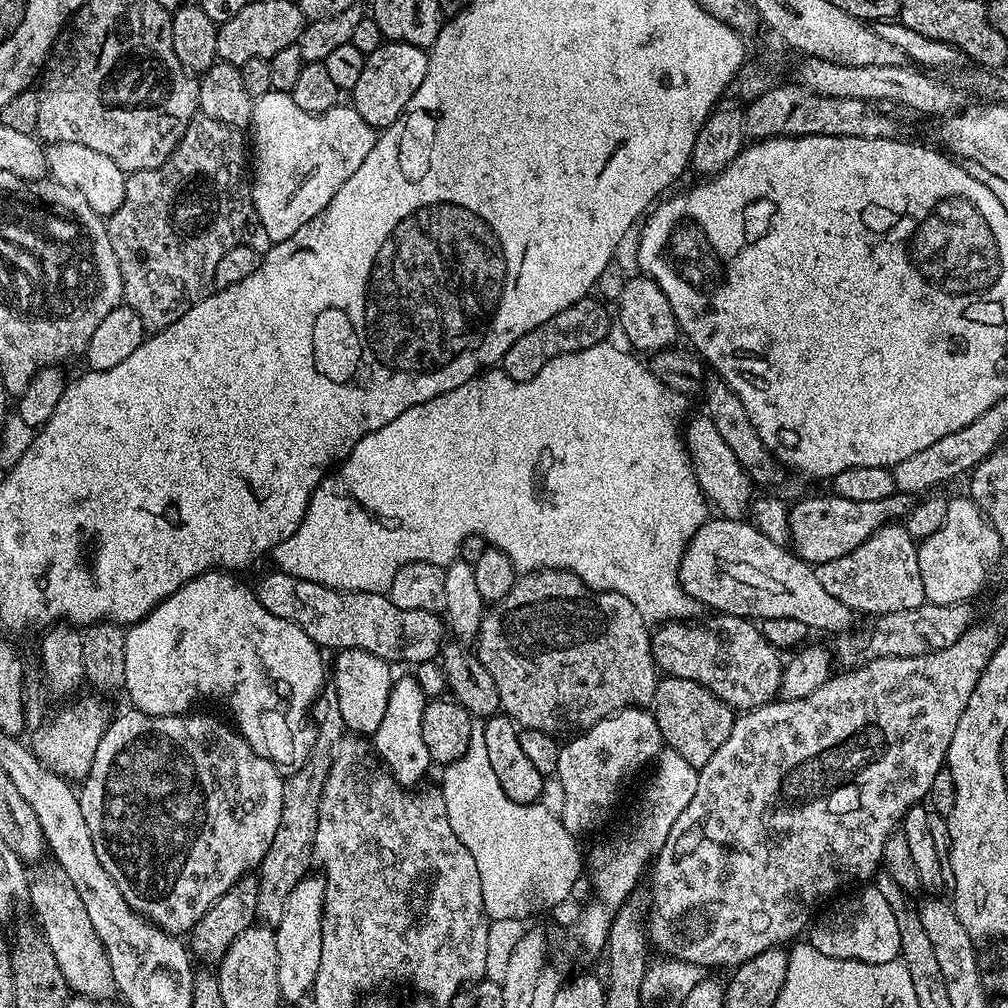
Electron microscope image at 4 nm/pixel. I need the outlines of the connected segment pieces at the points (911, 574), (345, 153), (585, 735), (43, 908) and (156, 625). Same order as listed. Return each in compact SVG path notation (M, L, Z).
M903 523L884 524L862 546L842 558L834 558L827 566L816 568L818 582L838 602L846 602L853 613L905 612L926 603L922 590L922 574L918 574L918 541L907 532Z
M270 91L253 100L250 125L252 205L262 222L262 230L266 230L269 238L274 242L290 238L290 234L298 234L306 222L322 214L330 198L342 190L342 182L346 182L346 178L366 162L366 154L374 150L377 135L377 129L372 128L370 122L366 122L362 114L351 106L337 106L322 114L310 114L306 110L298 110L294 98L286 92Z
M643 707L616 712L566 743L560 747L555 777L562 792L558 815L563 828L573 836L596 827L613 808L620 785L648 762L655 761L664 748L656 717Z
M59 870L44 872L41 876L33 875L26 900L36 911L35 923L43 932L44 941L50 946L69 989L80 998L112 1000L117 990L110 970L110 958L106 958L104 943L98 934L94 934L94 925L86 915L86 906L82 906L82 898L78 898L78 890L74 890L68 875Z
M213 570L202 572L195 576L190 582L186 582L170 598L166 598L151 612L146 618L142 618L137 624L131 625L125 631L126 638L126 678L124 679L123 691L128 692L132 699L131 707L137 712L145 712L151 716L179 716L187 713L191 704L196 704L199 700L209 700L212 704L221 704L229 712L231 723L234 725L240 737L253 748L262 758L266 758L271 764L275 764L281 770L295 770L301 768L308 761L316 746L316 728L308 721L308 711L312 708L312 703L318 700L322 689L326 684L326 662L320 658L322 650L294 622L286 618L278 618L258 602L255 591L244 584L239 584L235 580L235 575L224 570Z

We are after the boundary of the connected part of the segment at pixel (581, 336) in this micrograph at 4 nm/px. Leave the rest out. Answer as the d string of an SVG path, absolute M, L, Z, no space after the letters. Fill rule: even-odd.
M592 299L574 302L574 306L562 310L562 314L554 314L550 322L542 322L542 326L530 330L530 334L522 334L522 338L506 350L502 361L503 372L512 380L529 380L542 370L542 366L546 366L546 362L558 358L562 352L581 352L595 344L605 343L609 339L608 312L599 299Z

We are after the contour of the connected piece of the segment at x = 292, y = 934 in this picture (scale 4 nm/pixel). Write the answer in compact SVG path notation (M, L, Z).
M309 874L300 880L286 898L282 920L275 925L274 934L278 953L278 986L283 1001L298 1002L311 993L322 954L321 922L327 881Z

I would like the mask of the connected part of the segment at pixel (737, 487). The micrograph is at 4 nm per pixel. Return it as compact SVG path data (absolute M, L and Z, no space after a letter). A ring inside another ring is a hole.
M707 414L699 415L696 417L693 415L687 421L683 438L688 456L692 460L692 468L696 471L700 489L704 492L705 500L714 505L715 511L716 508L720 511L717 513L721 517L729 520L744 520L754 503L753 482L742 470L742 462L738 462L738 458L734 458L730 446L726 446L722 434L718 434L714 422L710 422Z

